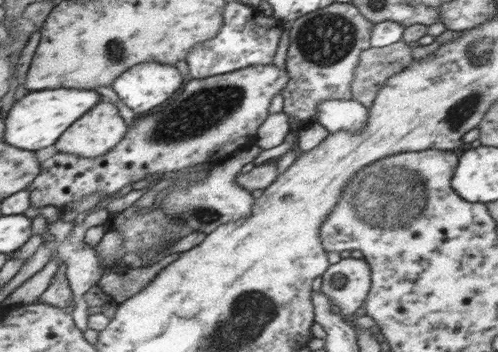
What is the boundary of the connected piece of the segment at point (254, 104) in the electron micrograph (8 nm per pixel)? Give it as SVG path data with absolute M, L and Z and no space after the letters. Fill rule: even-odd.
M257 64L204 79L189 78L179 96L135 121L123 142L109 154L79 157L57 152L41 162L41 173L27 189L31 194L31 207L55 206L63 209L68 203L79 202L93 193L111 196L125 185L151 174L159 176L205 163L221 149L223 153L233 153L255 137L255 131L268 115L271 98L277 96L285 84L286 70L273 64Z

